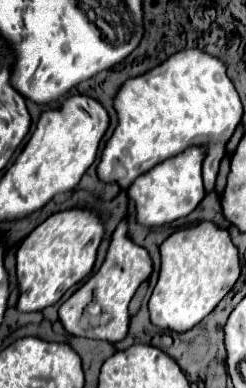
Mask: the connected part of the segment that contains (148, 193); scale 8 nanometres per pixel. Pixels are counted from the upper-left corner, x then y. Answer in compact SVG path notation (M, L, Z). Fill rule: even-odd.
M190 146L178 156L172 156L150 172L142 174L134 184L128 188L128 196L136 202L138 222L144 226L162 226L170 224L182 216L188 216L204 198L204 182L202 182L202 162L206 158L206 148Z

